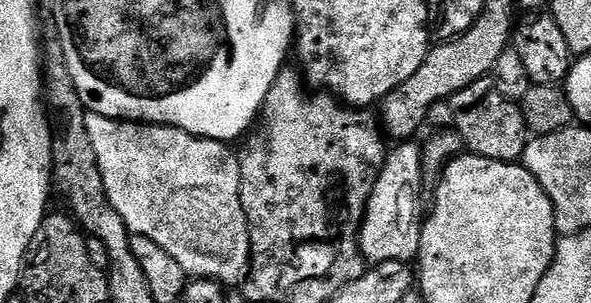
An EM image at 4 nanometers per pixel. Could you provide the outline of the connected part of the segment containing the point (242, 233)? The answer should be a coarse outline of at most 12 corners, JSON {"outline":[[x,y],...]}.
{"outline":[[86,114],[129,232],[186,276],[249,269],[224,142]]}

